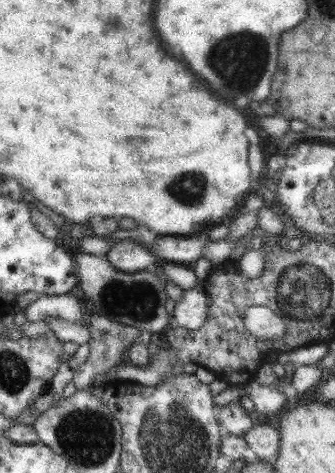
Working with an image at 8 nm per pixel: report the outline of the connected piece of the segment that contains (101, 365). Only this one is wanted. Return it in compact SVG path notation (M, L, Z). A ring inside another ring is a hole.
M91 312L89 334L89 354L79 364L79 370L71 381L75 390L86 390L94 386L95 375L103 374L110 368L120 365L120 356L127 346L138 340L139 332L134 328L110 322L100 313Z

